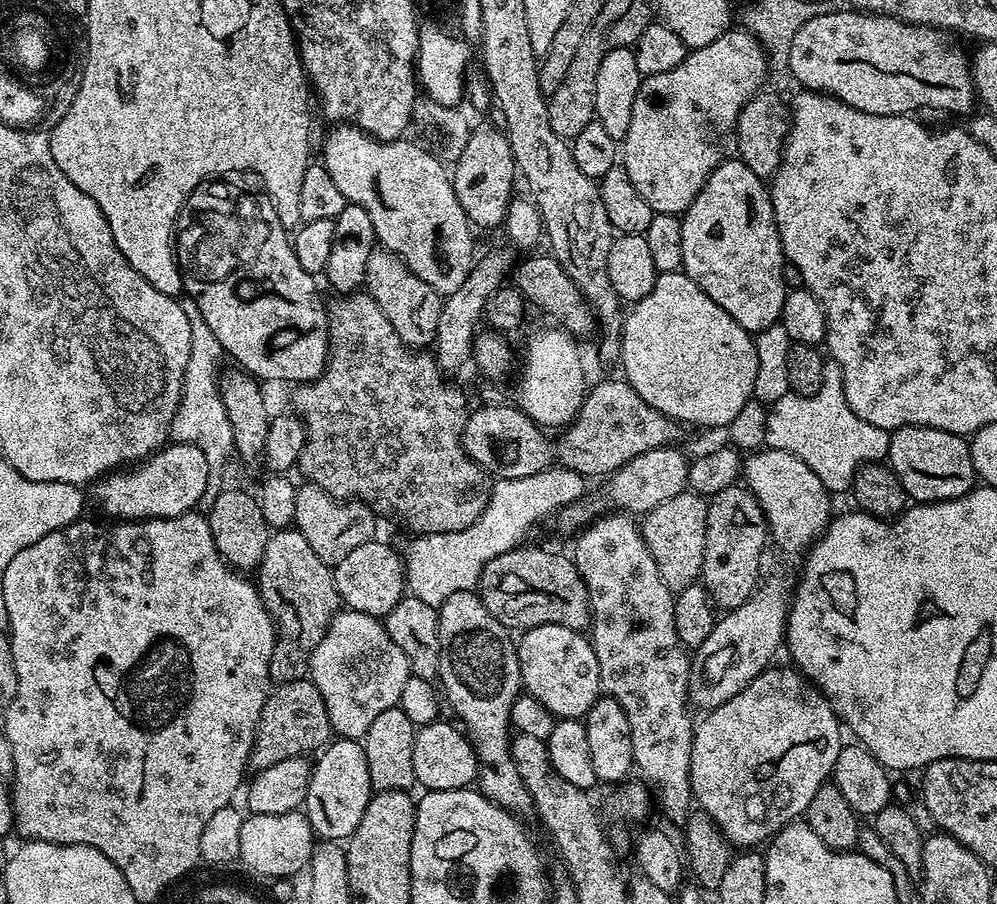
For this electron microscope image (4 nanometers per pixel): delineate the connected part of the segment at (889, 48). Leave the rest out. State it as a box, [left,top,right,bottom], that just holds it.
[786,10,978,122]

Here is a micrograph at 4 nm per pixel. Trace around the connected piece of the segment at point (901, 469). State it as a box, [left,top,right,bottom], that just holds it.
[886,426,978,502]

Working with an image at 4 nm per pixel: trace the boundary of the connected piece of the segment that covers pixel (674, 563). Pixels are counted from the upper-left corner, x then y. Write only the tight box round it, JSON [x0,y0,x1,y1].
[640,490,708,594]

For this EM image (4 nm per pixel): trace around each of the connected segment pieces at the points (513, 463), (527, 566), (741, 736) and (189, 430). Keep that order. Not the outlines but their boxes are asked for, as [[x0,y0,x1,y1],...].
[[463,378,682,480],[478,546,592,632],[690,666,842,850],[171,299,235,516]]

